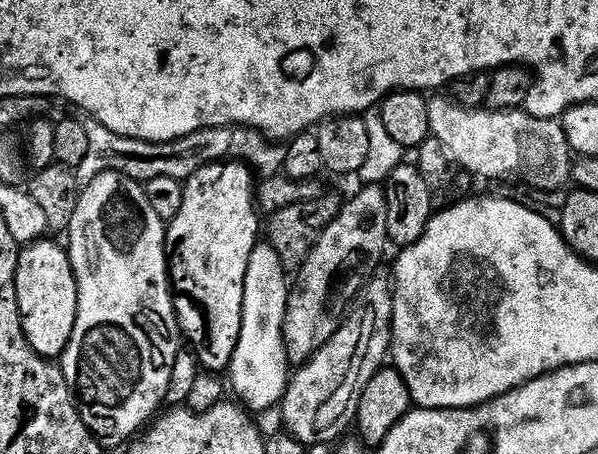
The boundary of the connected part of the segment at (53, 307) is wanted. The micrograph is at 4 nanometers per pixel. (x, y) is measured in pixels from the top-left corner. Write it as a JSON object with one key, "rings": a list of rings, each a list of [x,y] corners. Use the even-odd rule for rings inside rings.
{"rings":[[[51,239],[35,241],[19,252],[16,267],[16,299],[22,316],[22,330],[30,346],[41,357],[61,358],[70,341],[72,327],[76,321],[78,288],[76,275],[72,271],[70,254],[61,244]]]}

